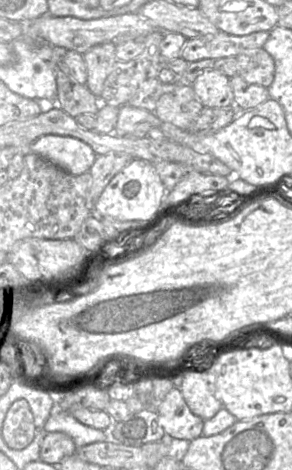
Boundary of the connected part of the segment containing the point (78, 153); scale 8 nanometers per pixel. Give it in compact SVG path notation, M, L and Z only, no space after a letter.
M45 135L38 138L30 145L30 151L74 176L89 172L97 157L87 143L61 135Z

